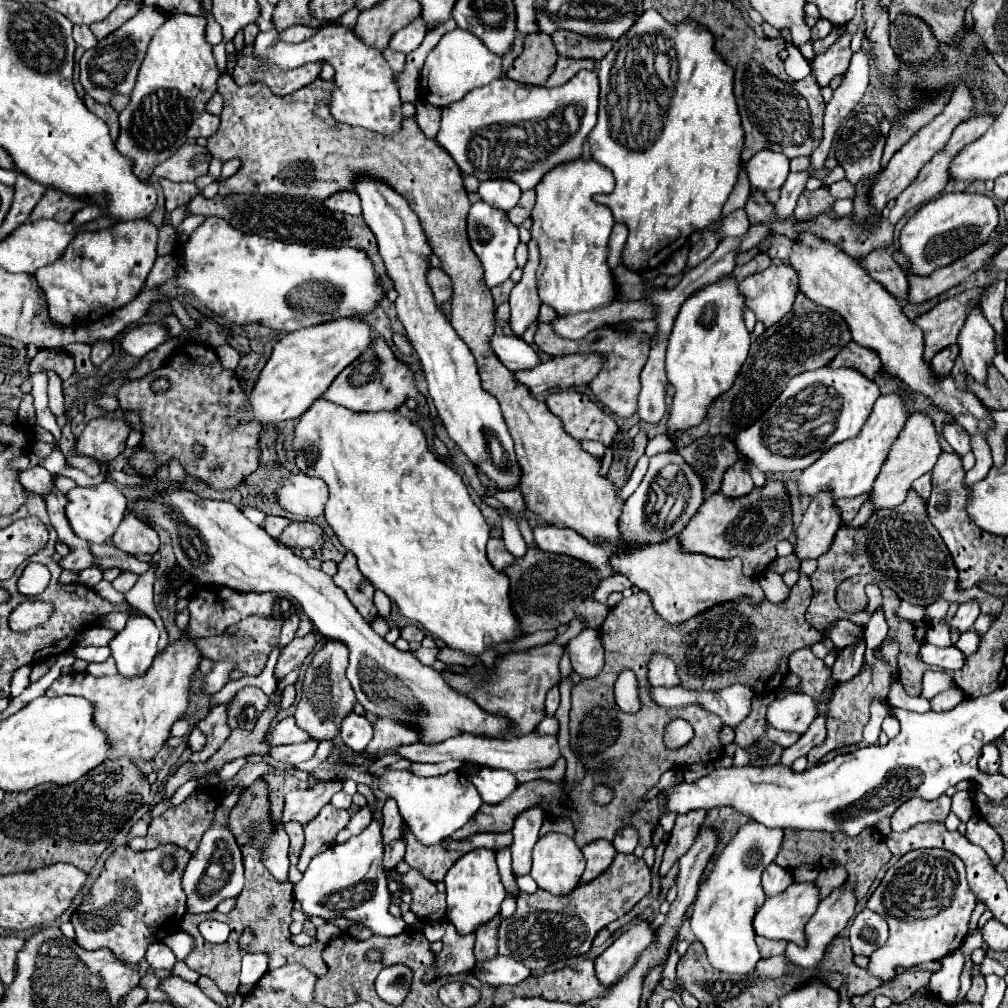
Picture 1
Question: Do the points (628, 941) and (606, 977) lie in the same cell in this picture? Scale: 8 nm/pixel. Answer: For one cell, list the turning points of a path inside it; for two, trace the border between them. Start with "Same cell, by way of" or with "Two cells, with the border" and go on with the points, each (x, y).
Same cell, by way of (618, 958)

